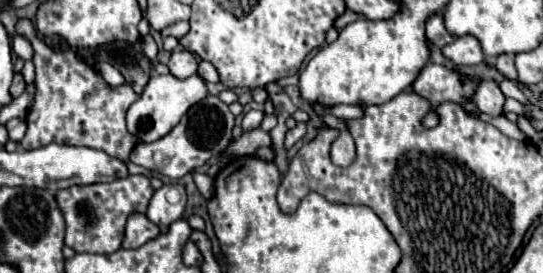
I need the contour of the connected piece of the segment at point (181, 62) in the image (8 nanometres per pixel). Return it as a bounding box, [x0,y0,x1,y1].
[167,50,199,78]

